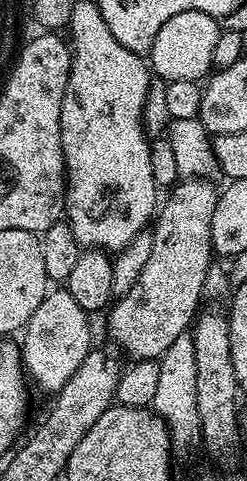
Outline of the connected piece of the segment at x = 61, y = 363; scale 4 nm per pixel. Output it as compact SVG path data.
M66 288L52 289L45 295L37 312L33 312L21 331L23 369L34 385L36 382L43 390L57 392L63 387L65 380L69 380L69 376L73 376L73 372L81 368L81 360L85 360L85 356L93 348L91 322L92 319L73 300L73 296L69 296Z

